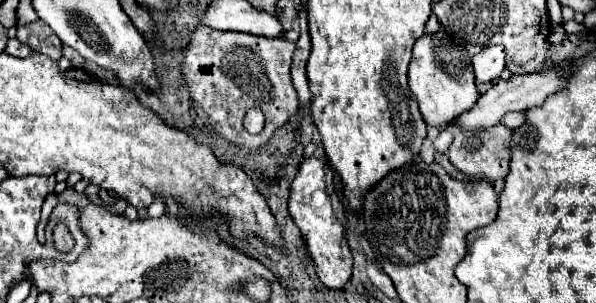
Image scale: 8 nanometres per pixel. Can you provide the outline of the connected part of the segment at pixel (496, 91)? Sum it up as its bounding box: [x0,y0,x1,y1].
[456,60,570,130]

